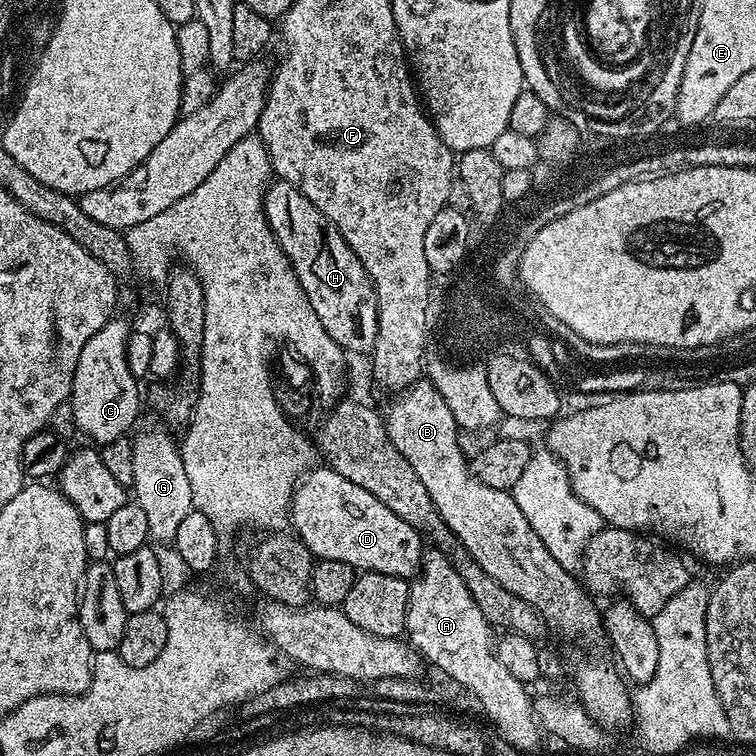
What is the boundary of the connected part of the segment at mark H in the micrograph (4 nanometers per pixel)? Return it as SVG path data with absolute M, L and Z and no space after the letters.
M273 179L264 189L264 217L286 254L323 332L345 353L371 353L378 338L376 287L342 234L296 185Z

